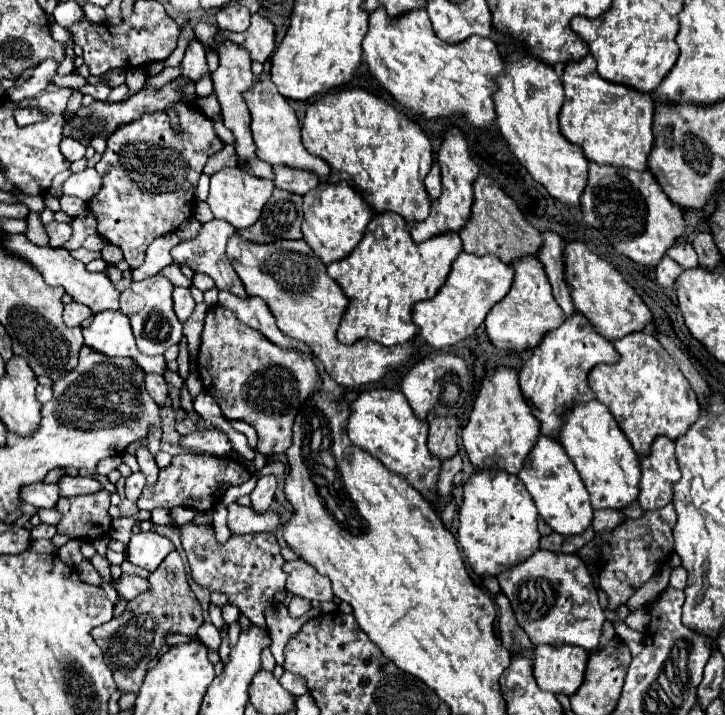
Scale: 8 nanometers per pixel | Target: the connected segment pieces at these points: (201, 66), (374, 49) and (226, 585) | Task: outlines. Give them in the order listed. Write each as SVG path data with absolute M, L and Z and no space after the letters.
M193 40L185 50L185 58L181 62L181 74L187 76L189 80L199 80L203 74L209 74L203 50L205 50L203 44L197 40Z
M379 8L373 16L369 16L363 52L371 74L401 106L417 112L425 120L463 116L469 126L489 134L495 132L495 80L505 70L495 40L469 36L467 40L451 46L435 36L425 10L413 10L391 20L385 10Z
M181 526L181 542L193 572L193 578L199 586L209 592L223 592L231 604L235 604L255 626L267 628L263 610L273 606L273 594L285 588L285 572L283 572L283 556L281 548L273 534L243 534L231 536L227 544L217 544L213 526Z

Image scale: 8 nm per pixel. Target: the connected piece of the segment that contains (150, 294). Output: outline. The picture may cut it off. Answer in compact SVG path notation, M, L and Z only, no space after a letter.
M155 274L141 282L131 282L127 290L121 292L121 312L131 320L133 334L137 338L137 348L143 354L157 356L163 354L169 346L179 344L183 338L183 326L173 312L173 284L163 276Z

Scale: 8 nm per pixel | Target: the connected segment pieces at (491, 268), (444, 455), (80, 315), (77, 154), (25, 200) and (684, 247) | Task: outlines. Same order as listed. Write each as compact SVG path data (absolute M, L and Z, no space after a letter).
M461 252L451 266L451 274L433 300L419 302L413 308L413 322L419 326L419 336L433 348L445 348L471 336L485 320L489 310L509 292L513 284L513 268L497 256L473 256Z
M431 416L429 418L429 436L427 446L433 456L437 456L441 462L457 454L457 428L459 422L455 416Z
M77 302L67 304L65 310L63 310L63 322L65 322L69 328L81 326L81 322L83 322L85 318L89 318L89 316L93 316L91 310L89 310L87 306L83 306L83 304L77 304Z
M63 138L61 140L61 152L63 152L63 156L67 158L67 160L81 160L81 158L85 158L85 146L81 146L77 140L73 140L73 138Z
M21 196L21 204L25 204L31 212L43 212L45 208L43 196Z
M677 242L669 252L667 256L671 260L675 260L683 270L691 270L697 266L697 252L693 250L691 244L685 244L685 242Z

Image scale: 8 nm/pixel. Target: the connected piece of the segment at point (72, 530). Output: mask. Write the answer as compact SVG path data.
M107 490L87 496L59 498L57 510L63 514L63 520L57 524L57 532L81 540L93 540L107 534L111 530L111 516L107 512L109 506Z

